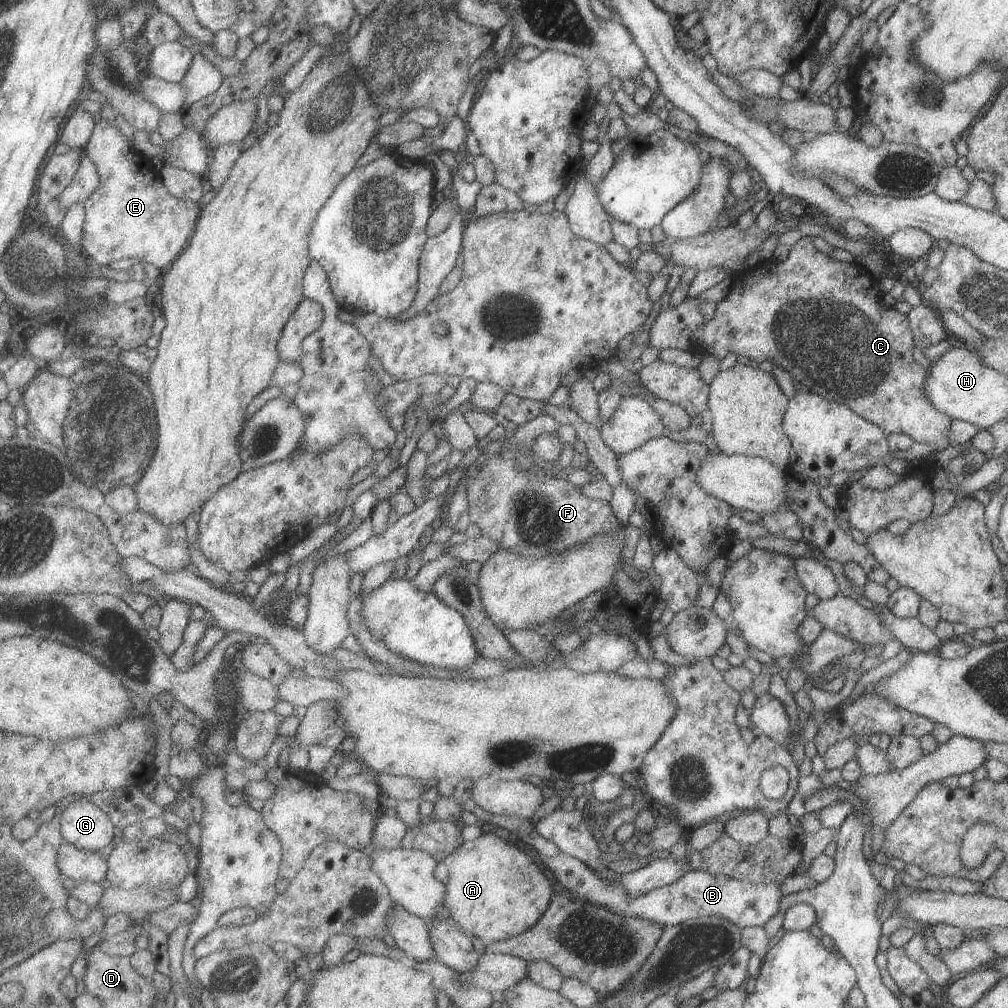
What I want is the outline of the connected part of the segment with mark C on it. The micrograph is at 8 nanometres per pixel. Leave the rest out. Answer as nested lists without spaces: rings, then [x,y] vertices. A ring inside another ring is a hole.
[[[808,235],[802,237],[789,247],[790,252],[786,261],[774,262],[773,260],[762,259],[753,268],[750,266],[748,268],[746,267],[732,278],[733,282],[729,293],[716,304],[715,314],[710,319],[705,318],[699,308],[699,305],[703,302],[702,298],[699,298],[699,296],[686,297],[678,306],[670,304],[662,305],[658,316],[655,318],[655,321],[652,322],[652,326],[649,330],[649,337],[647,340],[650,345],[660,351],[665,348],[686,350],[684,348],[684,342],[686,342],[686,338],[690,336],[690,342],[694,342],[694,344],[698,344],[698,346],[700,346],[700,342],[704,342],[704,344],[712,350],[712,354],[721,359],[724,358],[728,352],[732,352],[732,354],[736,354],[737,356],[746,356],[746,358],[750,358],[756,365],[764,362],[764,360],[768,360],[775,366],[788,370],[788,372],[794,376],[794,380],[799,380],[805,389],[832,402],[846,404],[846,406],[849,406],[856,412],[856,414],[862,416],[862,418],[877,424],[887,435],[890,433],[904,433],[911,436],[915,442],[928,444],[936,450],[954,446],[954,444],[950,442],[950,429],[953,418],[950,418],[947,414],[938,412],[938,410],[932,406],[932,403],[926,400],[926,396],[924,396],[924,382],[926,382],[928,370],[920,365],[919,358],[917,357],[918,353],[914,353],[917,351],[913,339],[913,332],[909,325],[908,315],[897,312],[893,307],[886,308],[886,306],[883,305],[883,302],[881,301],[882,292],[879,287],[879,281],[876,281],[875,278],[869,272],[865,271],[858,262],[844,262],[822,253],[816,249],[812,239]]]

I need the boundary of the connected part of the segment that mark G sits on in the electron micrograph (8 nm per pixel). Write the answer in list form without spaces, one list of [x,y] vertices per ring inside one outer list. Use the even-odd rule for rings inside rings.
[[[88,795],[72,800],[62,816],[62,824],[68,843],[92,852],[101,852],[119,835],[110,814],[94,804]]]

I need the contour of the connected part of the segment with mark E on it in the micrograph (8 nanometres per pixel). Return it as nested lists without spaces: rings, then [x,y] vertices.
[[[79,108],[76,113],[72,115],[69,119],[69,123],[65,126],[63,134],[61,136],[61,142],[66,143],[72,149],[87,149],[90,152],[90,156],[92,156],[92,160],[96,162],[99,166],[100,176],[102,176],[102,186],[88,198],[85,202],[86,208],[86,222],[84,224],[84,250],[85,253],[90,258],[90,263],[98,263],[104,266],[108,266],[110,263],[122,260],[123,258],[134,258],[136,261],[143,261],[144,263],[153,263],[160,270],[166,270],[166,268],[170,268],[173,264],[186,252],[187,247],[191,243],[191,239],[196,234],[198,225],[201,223],[201,216],[204,211],[201,204],[198,201],[190,201],[184,200],[182,198],[178,198],[174,196],[166,182],[164,182],[164,175],[156,166],[154,166],[154,162],[147,155],[144,155],[141,151],[136,149],[132,140],[116,126],[109,119],[102,119],[98,124],[96,123],[96,116],[94,113],[88,112],[88,110],[84,110],[84,108]]]

